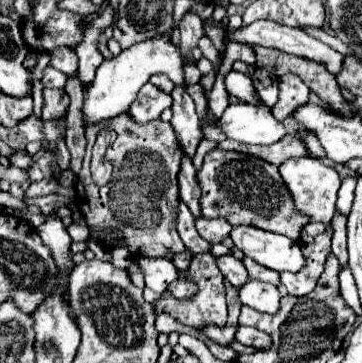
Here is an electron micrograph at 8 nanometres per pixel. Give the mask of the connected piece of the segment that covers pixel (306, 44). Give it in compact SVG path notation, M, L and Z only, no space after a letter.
M255 21L253 25L247 25L245 29L239 27L231 41L239 43L253 43L253 45L265 45L275 47L279 51L299 55L303 59L321 63L331 75L339 75L343 69L343 55L331 49L329 45L317 41L315 37L307 35L303 29L293 29L285 25L277 25L273 21Z

